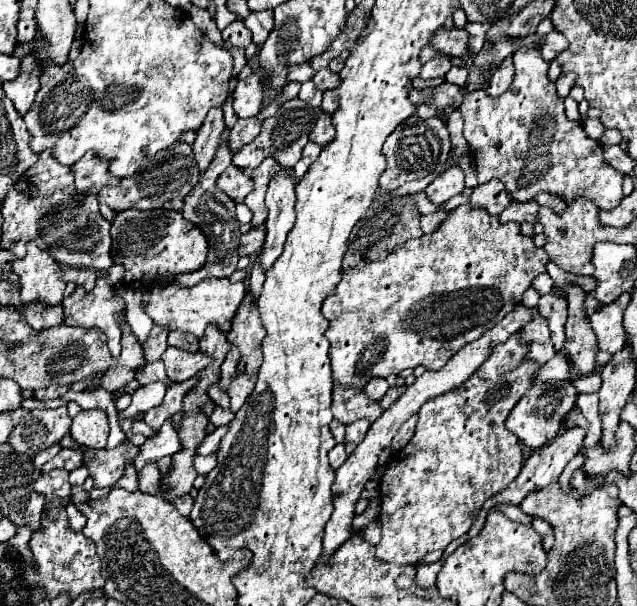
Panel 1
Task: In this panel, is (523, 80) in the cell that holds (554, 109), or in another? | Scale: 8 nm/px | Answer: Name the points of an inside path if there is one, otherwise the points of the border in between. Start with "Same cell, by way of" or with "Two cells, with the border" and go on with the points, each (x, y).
Same cell, by way of (528, 93)

